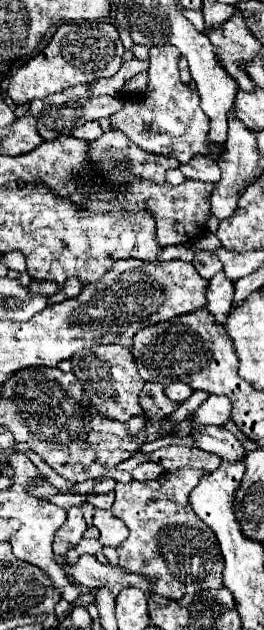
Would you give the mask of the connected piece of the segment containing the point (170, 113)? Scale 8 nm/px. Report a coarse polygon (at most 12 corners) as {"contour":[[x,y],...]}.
{"contour":[[148,49],[144,93],[110,119],[142,151],[188,163],[220,154],[180,51]]}

